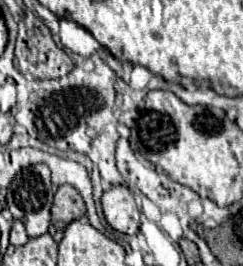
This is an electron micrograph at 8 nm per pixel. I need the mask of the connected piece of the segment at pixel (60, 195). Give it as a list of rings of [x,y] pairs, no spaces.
[[[64,184],[58,188],[54,194],[54,204],[52,204],[52,224],[56,230],[64,230],[70,222],[82,218],[86,214],[86,206],[78,190],[70,184]]]

